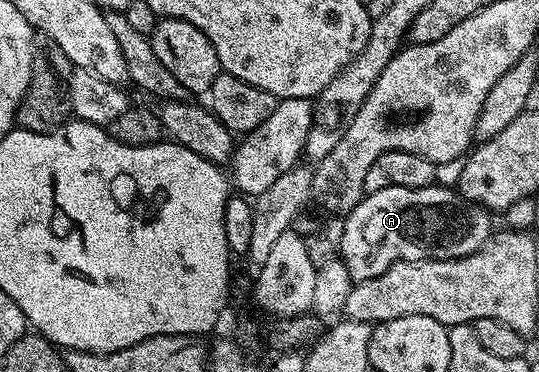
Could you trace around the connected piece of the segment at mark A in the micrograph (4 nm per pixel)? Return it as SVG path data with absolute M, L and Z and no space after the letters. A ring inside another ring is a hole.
M433 184L426 188L382 188L382 192L374 192L373 194L364 194L360 202L350 213L343 219L344 231L338 235L338 254L349 269L353 283L362 280L370 280L374 276L378 276L382 272L386 272L386 268L393 266L395 262L427 262L429 258L437 258L438 260L450 260L451 258L461 258L462 256L470 256L478 248L482 248L488 243L488 239L494 233L494 225L492 226L493 215L485 210L483 206L479 206L477 202L467 202L463 196L455 189L447 190L441 184Z

